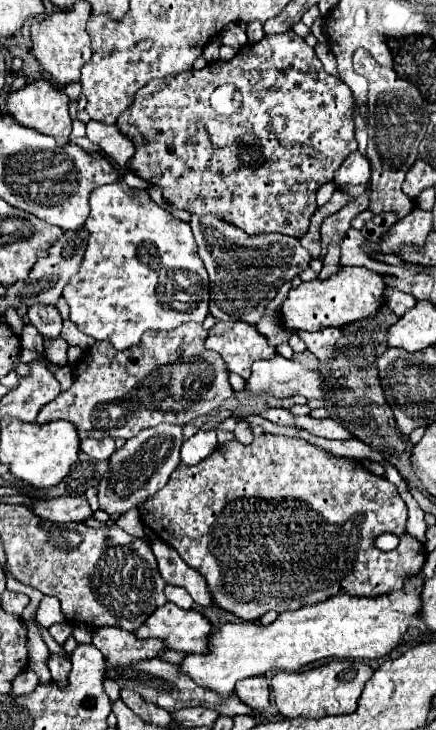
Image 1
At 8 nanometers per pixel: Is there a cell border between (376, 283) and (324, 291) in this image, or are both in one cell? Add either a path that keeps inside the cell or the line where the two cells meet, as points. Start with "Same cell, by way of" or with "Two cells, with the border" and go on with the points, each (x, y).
Same cell, by way of (350, 283)

